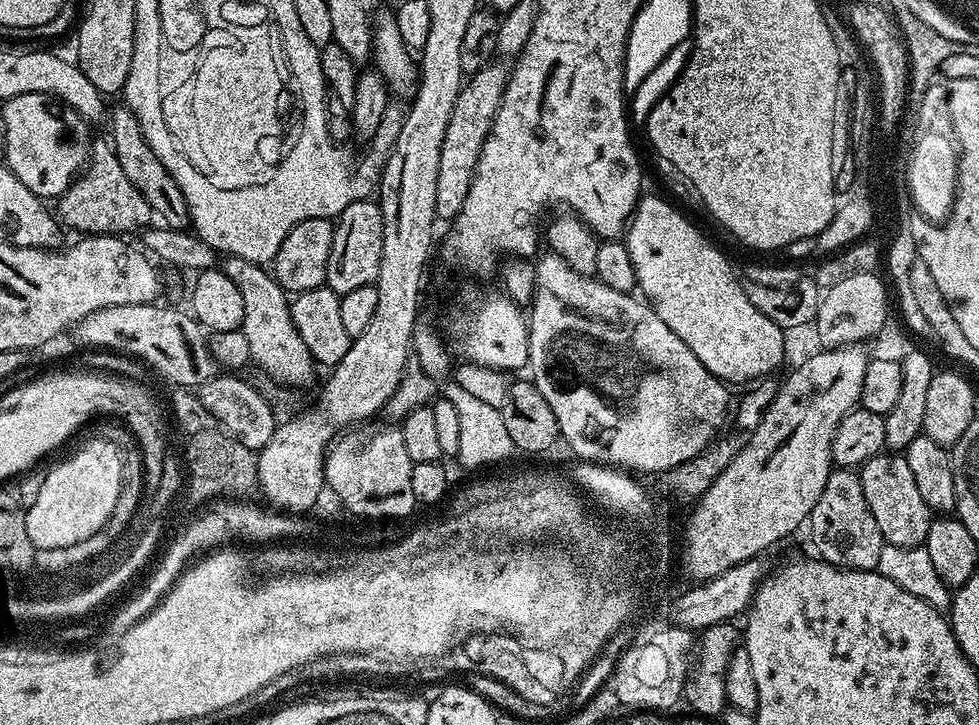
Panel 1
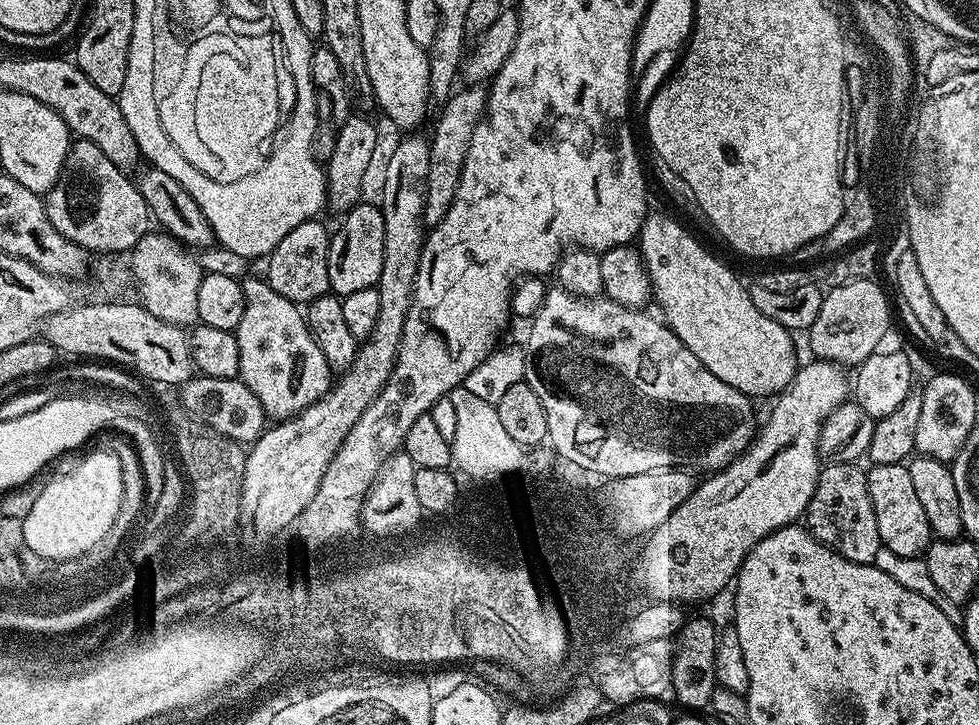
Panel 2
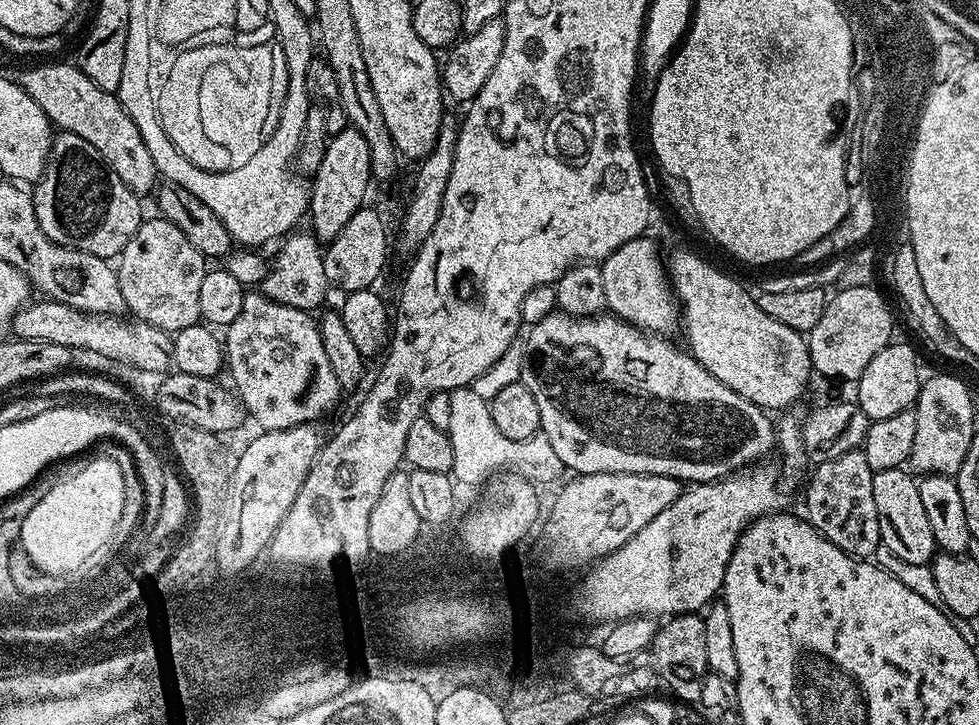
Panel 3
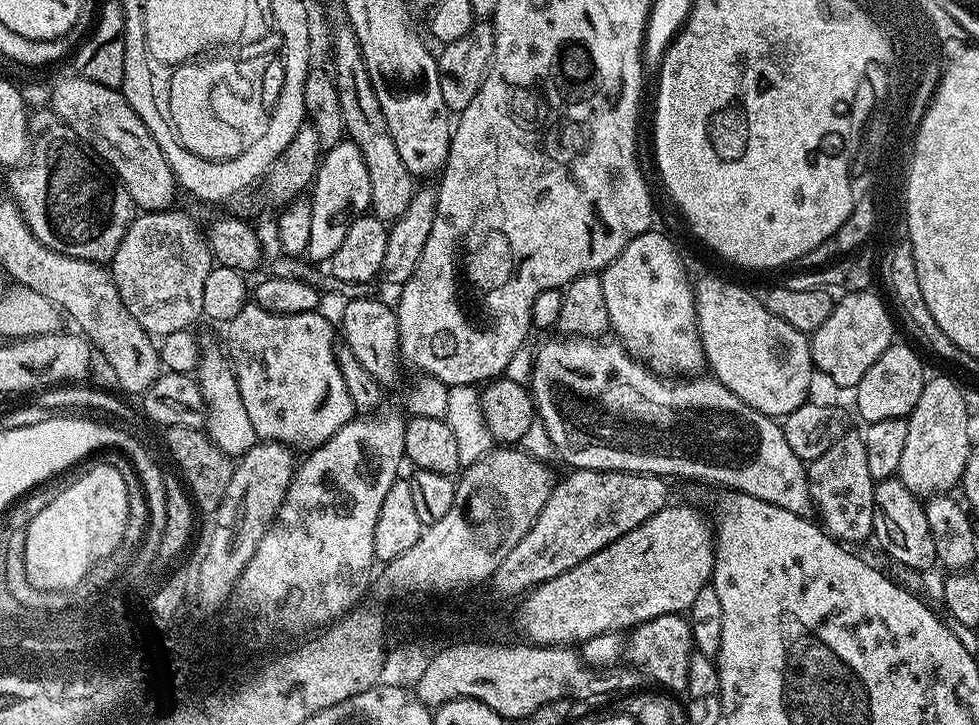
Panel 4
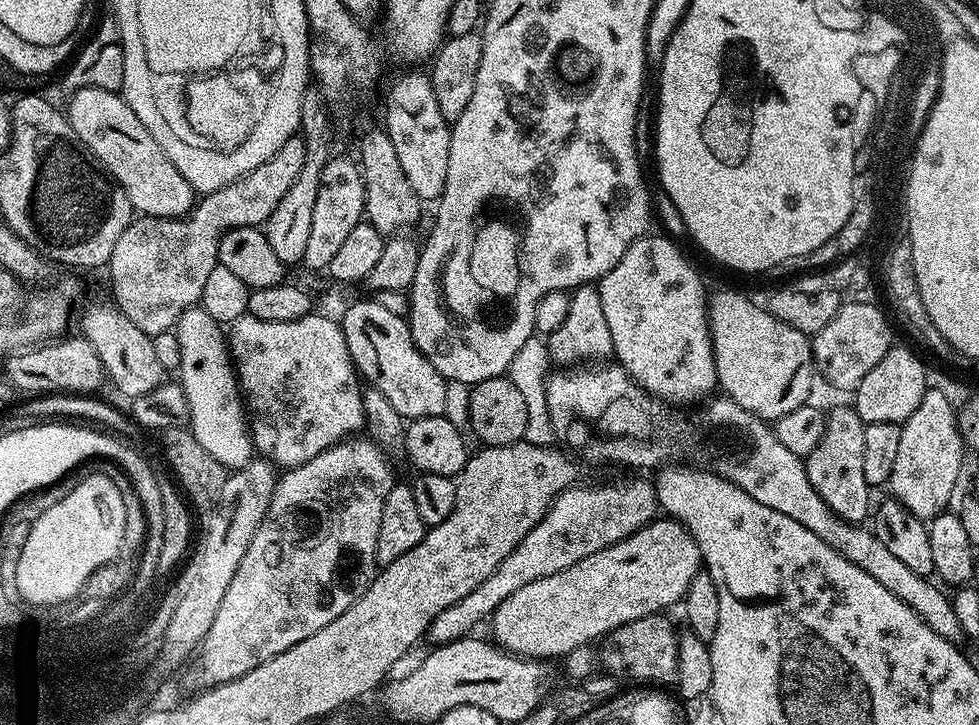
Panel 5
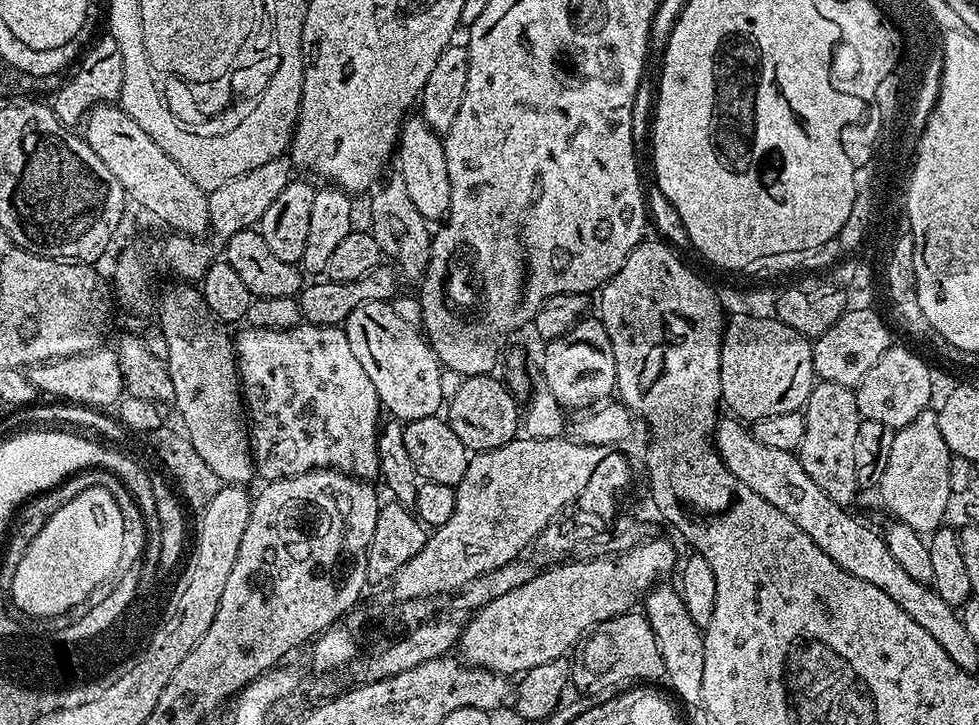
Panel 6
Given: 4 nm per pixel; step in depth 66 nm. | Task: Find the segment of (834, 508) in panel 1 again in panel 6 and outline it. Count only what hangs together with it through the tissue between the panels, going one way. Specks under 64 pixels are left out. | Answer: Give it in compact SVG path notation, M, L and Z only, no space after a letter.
M820 380L808 395L808 403L802 411L806 422L806 434L798 450L802 470L814 478L833 505L854 503L856 492L861 491L858 482L858 449L862 419L855 391L838 382Z

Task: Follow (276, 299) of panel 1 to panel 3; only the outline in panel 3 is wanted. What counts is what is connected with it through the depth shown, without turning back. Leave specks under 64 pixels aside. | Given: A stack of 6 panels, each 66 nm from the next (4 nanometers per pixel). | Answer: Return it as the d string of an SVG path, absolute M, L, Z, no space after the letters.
M259 290L244 293L242 314L226 326L223 333L226 372L232 375L231 387L249 417L261 425L263 431L286 430L299 424L320 422L320 419L340 400L342 389L334 376L333 367L326 356L317 317L312 312L303 312L294 306L276 304Z

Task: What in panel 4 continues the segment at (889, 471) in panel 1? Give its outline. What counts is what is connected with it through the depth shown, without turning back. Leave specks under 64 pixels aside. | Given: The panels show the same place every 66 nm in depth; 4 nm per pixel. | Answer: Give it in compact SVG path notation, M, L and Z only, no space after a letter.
M898 478L875 481L874 490L874 526L872 536L880 543L880 548L889 556L889 561L902 563L921 574L931 564L937 563L934 550L934 537L930 534L930 526L926 522L924 504L921 497L915 496Z

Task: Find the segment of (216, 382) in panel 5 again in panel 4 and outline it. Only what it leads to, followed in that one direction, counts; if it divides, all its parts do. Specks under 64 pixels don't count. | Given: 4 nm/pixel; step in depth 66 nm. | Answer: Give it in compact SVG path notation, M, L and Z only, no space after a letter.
M219 347L217 348L203 349L200 367L196 369L194 379L202 390L208 410L206 431L209 438L227 456L239 458L255 446L258 437L254 426L250 426L250 414L246 414L246 406L242 406L242 394L238 390L238 382L232 365L228 363L225 353Z

